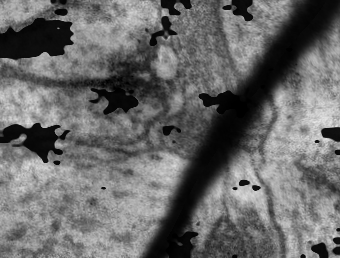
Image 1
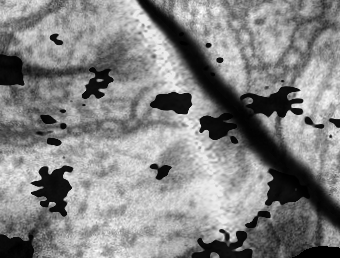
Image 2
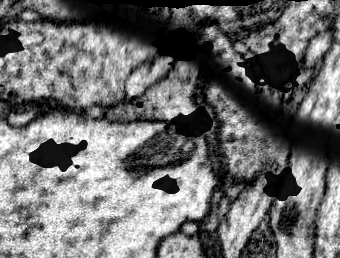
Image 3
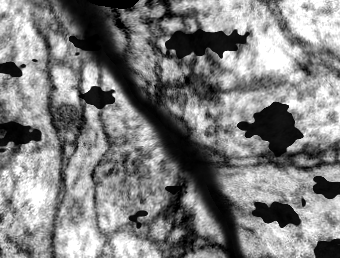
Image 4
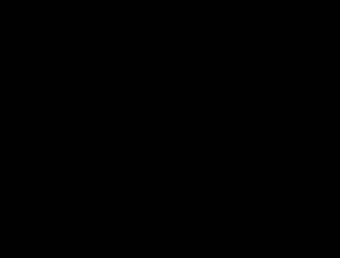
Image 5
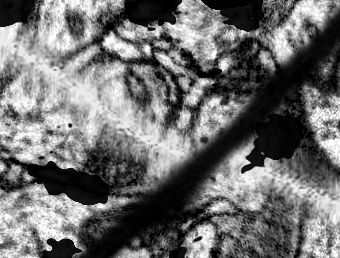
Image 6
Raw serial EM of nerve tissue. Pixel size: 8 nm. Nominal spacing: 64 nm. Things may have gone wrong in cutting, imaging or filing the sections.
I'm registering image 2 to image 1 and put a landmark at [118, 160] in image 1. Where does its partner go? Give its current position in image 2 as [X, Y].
[115, 139]

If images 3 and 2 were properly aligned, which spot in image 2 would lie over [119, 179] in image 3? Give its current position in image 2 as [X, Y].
[126, 193]

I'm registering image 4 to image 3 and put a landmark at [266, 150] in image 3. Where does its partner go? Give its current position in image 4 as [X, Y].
[118, 183]

